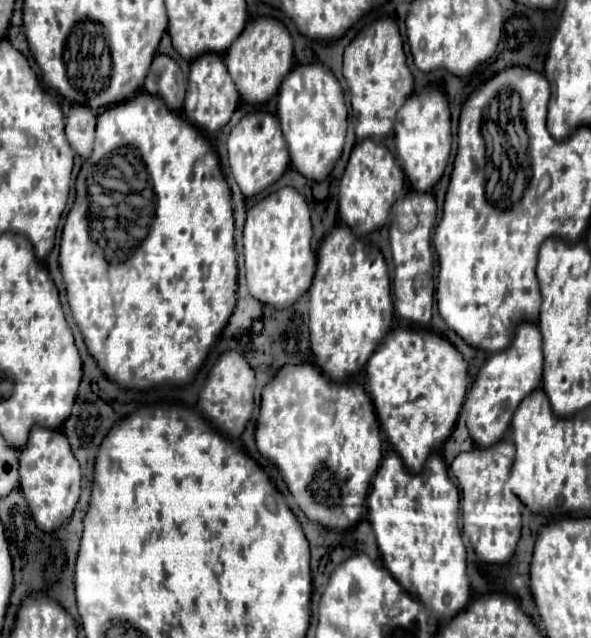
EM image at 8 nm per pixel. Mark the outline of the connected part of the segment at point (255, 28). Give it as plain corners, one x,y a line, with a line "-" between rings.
256,18
254,22
246,24
242,36
238,36
238,40
226,52
224,62
242,100
252,106
266,104
278,92
282,80
294,66
292,36
282,22
272,18

